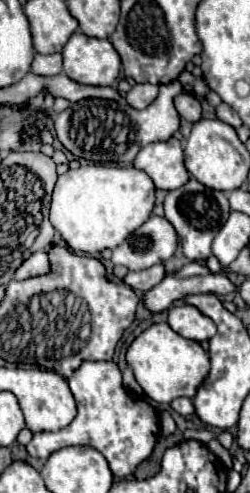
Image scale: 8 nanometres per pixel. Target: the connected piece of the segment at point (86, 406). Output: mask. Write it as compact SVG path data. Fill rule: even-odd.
M87 361L69 379L69 389L77 401L77 417L65 429L55 433L35 433L27 445L27 453L45 461L51 453L63 447L87 445L105 455L115 477L131 475L145 461L159 435L159 417L145 399L133 399L121 381L121 371L115 361Z

